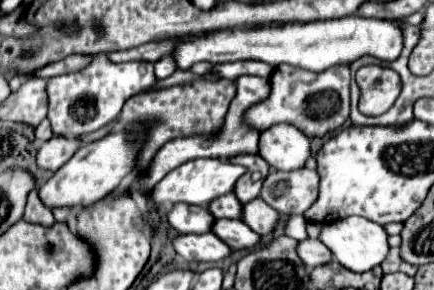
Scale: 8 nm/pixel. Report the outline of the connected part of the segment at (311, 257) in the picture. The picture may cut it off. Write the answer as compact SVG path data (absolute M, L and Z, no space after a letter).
M306 238L298 244L298 256L306 264L306 268L316 268L332 260L330 248L326 248L320 240L312 240L312 238Z

